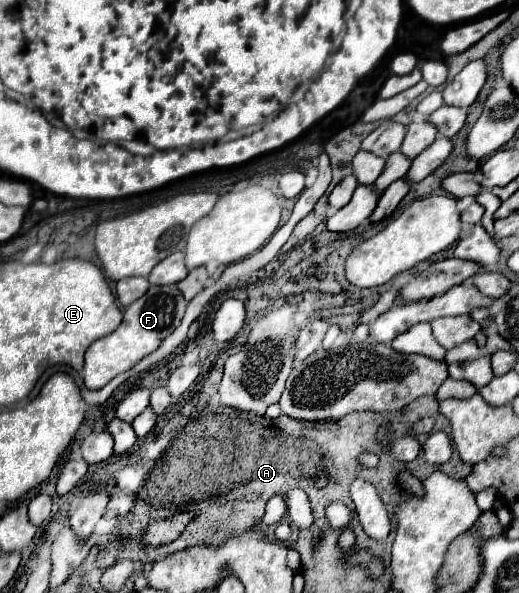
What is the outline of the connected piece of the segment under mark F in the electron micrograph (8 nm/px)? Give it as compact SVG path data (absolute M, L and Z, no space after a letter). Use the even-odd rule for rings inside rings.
M175 284L151 286L139 300L127 306L127 310L123 312L123 322L113 334L99 338L87 348L85 366L83 366L85 386L89 390L99 390L107 382L111 382L117 374L127 372L141 358L155 352L161 346L161 342L167 336L171 336L171 332L181 324L185 306L187 306L187 300L181 296L181 290Z

